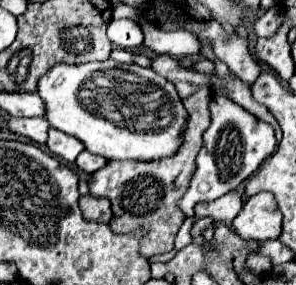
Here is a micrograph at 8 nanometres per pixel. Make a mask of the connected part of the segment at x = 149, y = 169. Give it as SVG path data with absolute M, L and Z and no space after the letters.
M199 86L199 90L191 94L191 98L183 100L183 106L189 118L183 130L183 146L171 158L161 158L155 162L109 160L107 166L91 174L89 192L93 196L101 196L111 202L111 210L113 210L113 218L109 222L111 230L117 234L127 234L135 230L145 232L145 238L141 238L141 244L139 244L139 254L143 254L143 258L151 258L173 250L175 234L179 232L185 220L183 212L175 204L185 194L187 184L191 182L191 176L195 172L195 156L201 150L203 132L207 130L207 124L209 124L209 100L211 100L209 86Z

